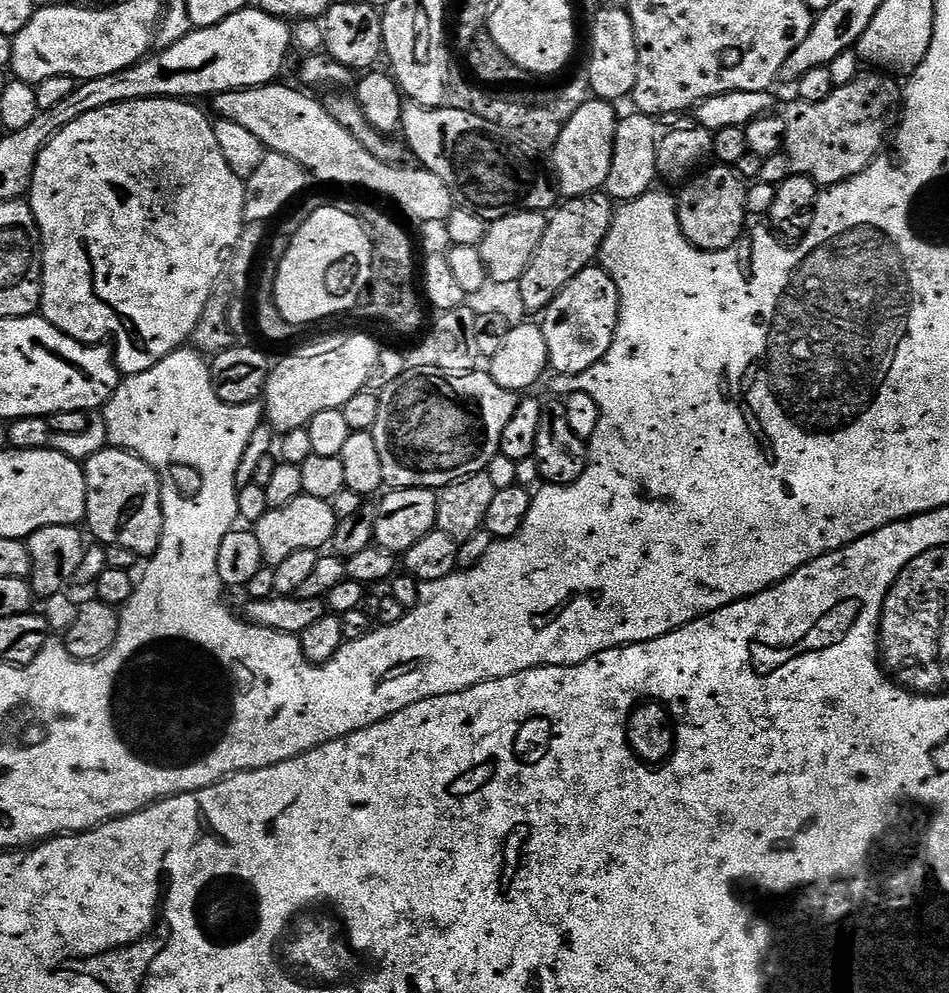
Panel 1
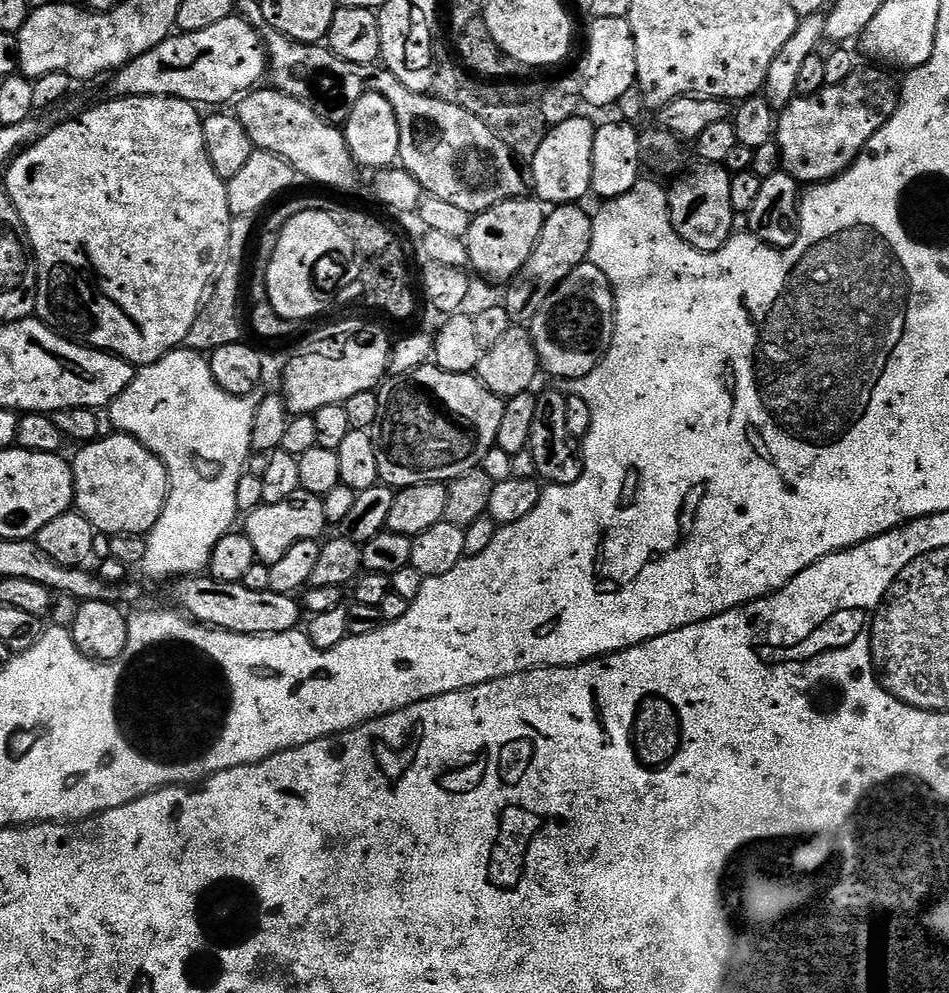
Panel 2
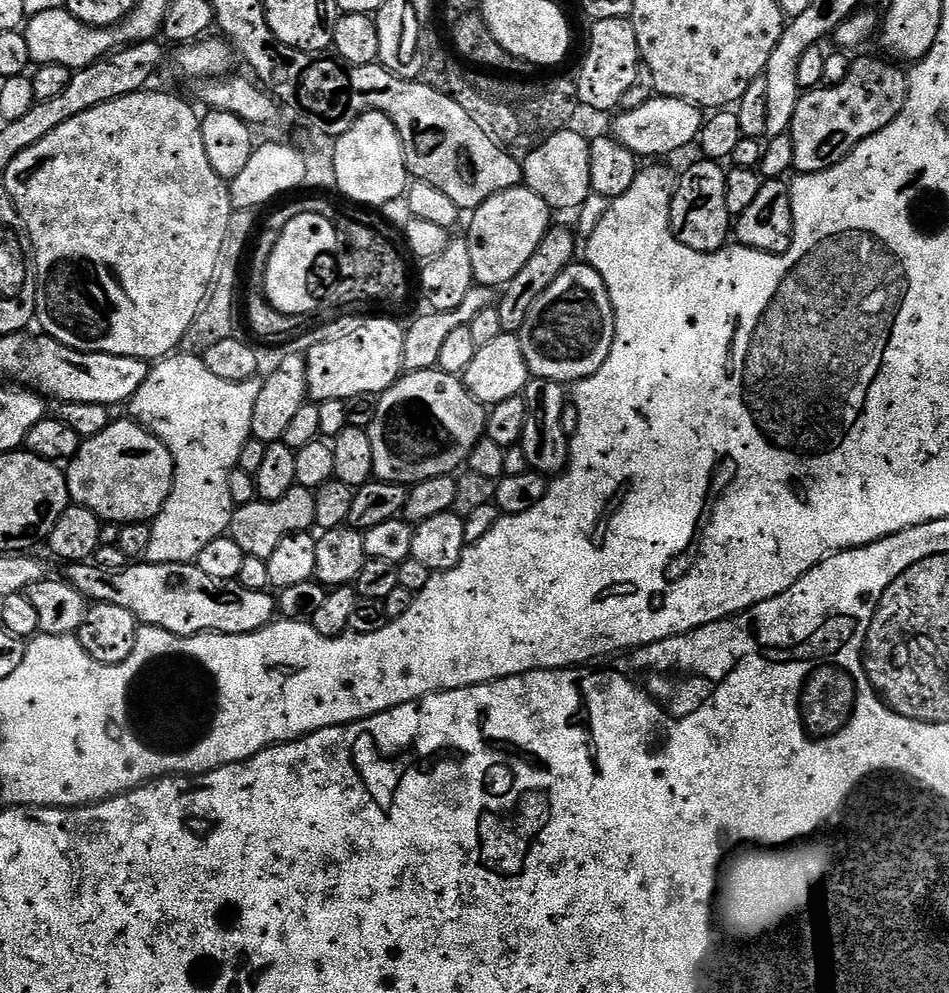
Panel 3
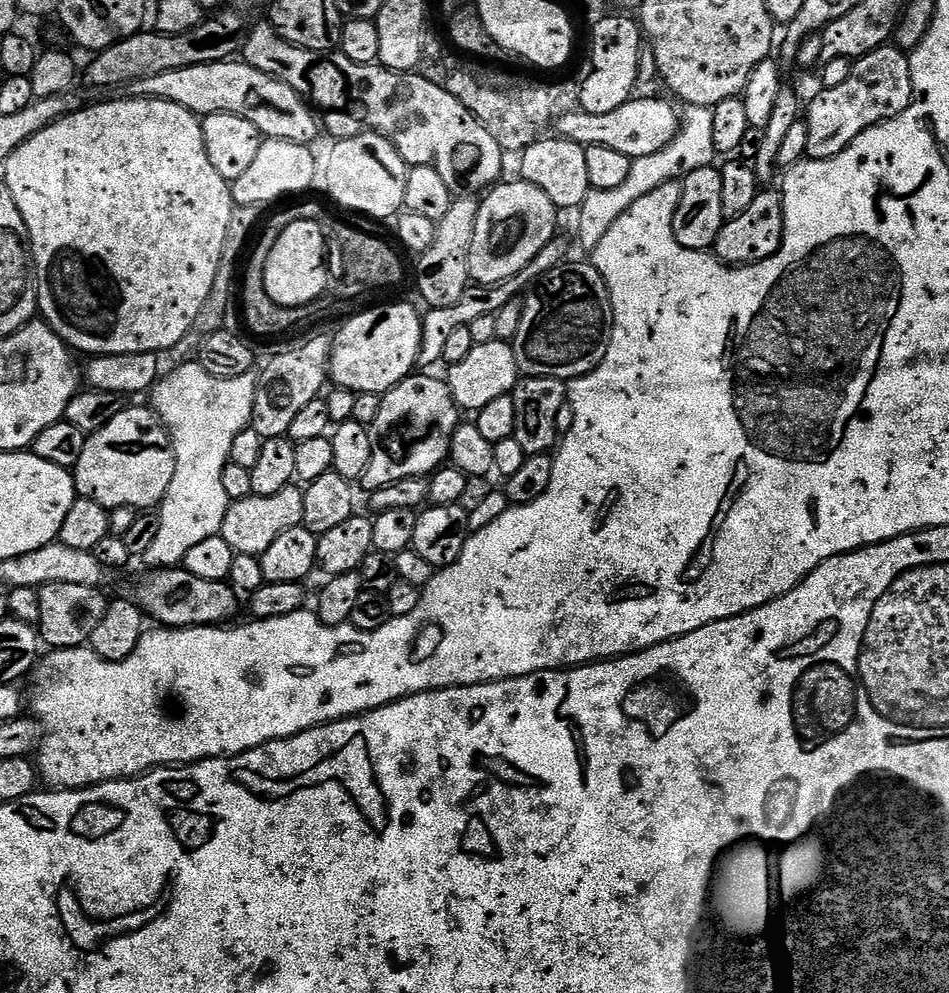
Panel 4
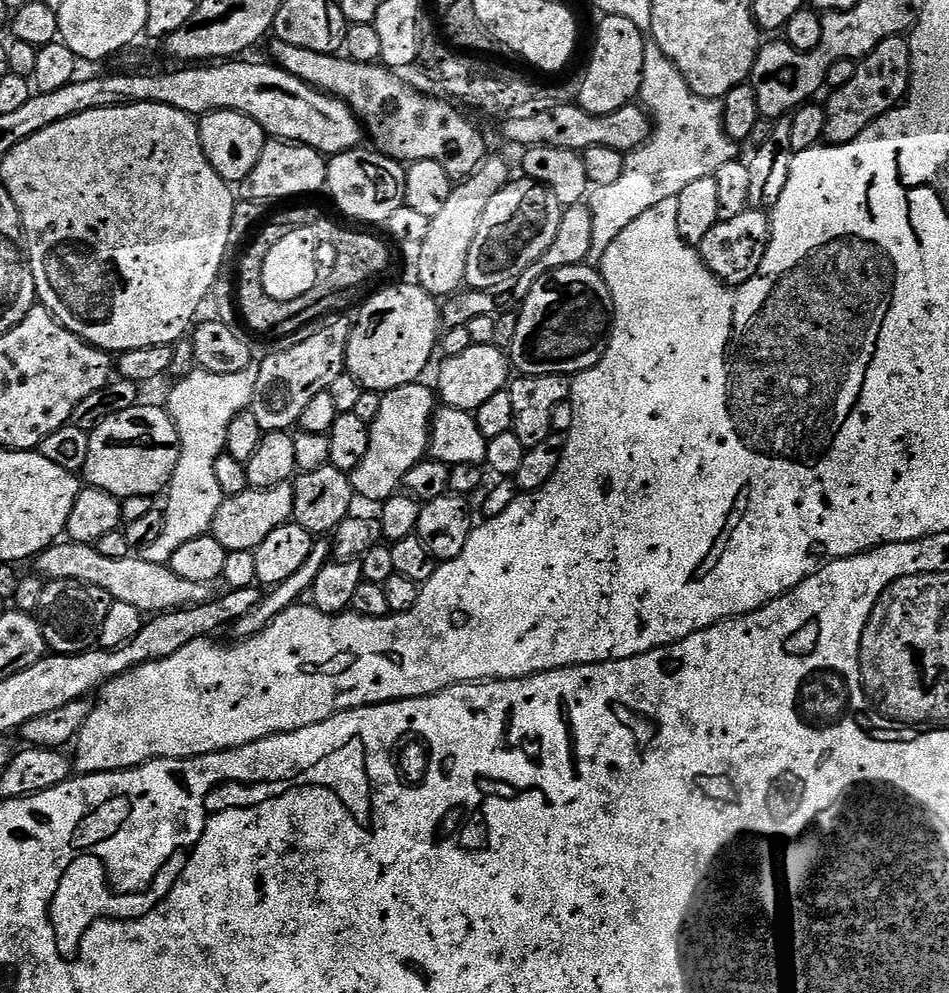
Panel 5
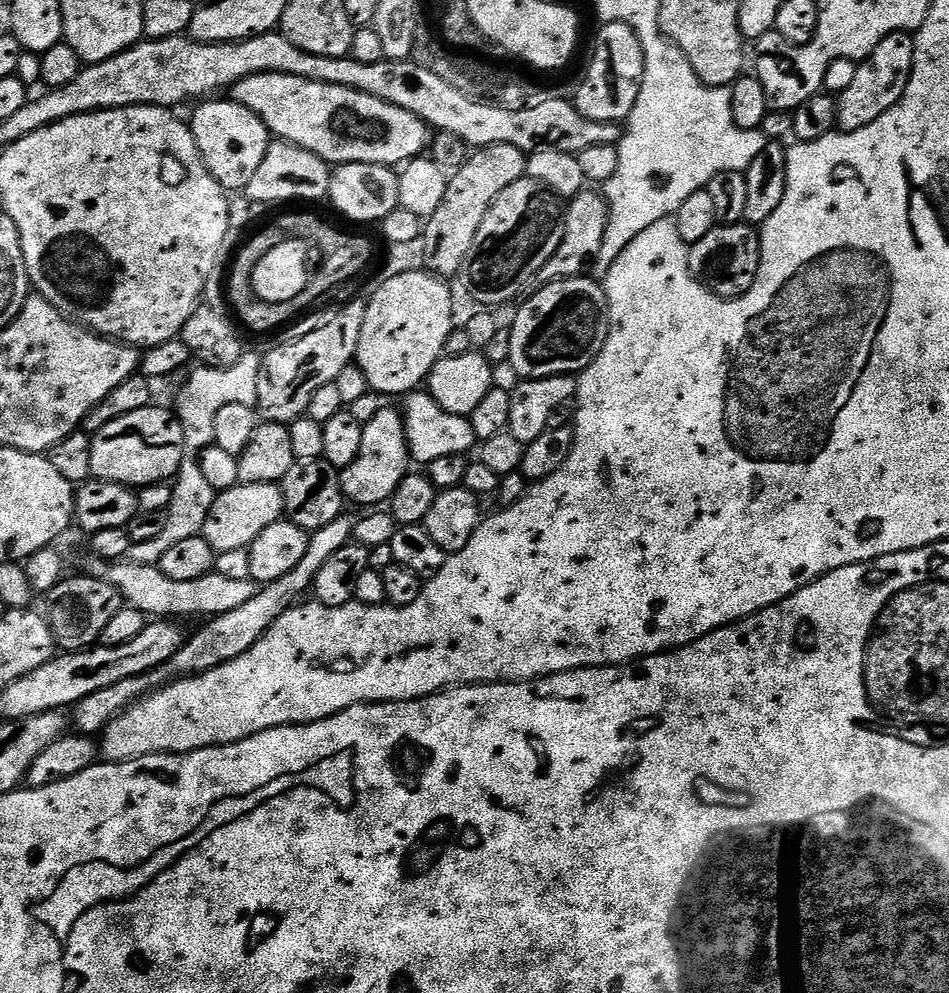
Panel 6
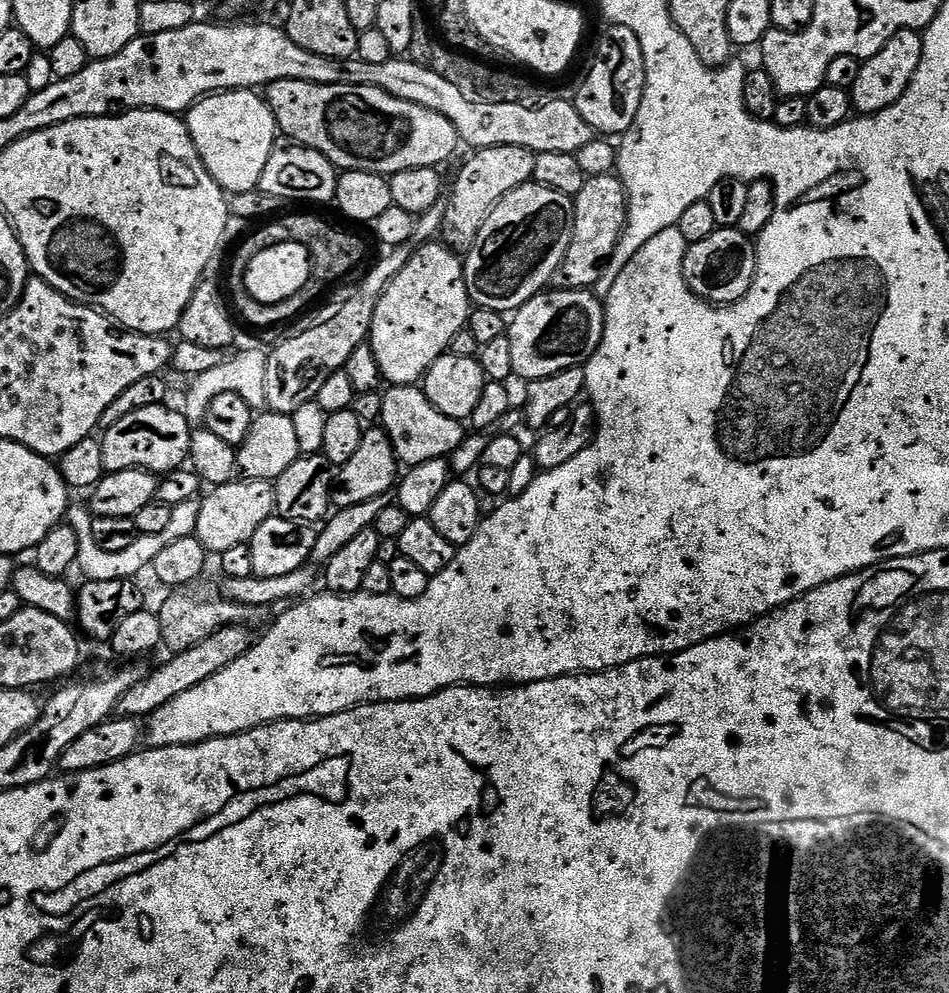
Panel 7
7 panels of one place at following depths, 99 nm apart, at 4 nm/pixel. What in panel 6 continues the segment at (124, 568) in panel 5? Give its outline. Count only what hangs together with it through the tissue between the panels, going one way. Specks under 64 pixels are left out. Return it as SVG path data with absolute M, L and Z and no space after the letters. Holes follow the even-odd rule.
M89 559L87 575L110 582L123 594L131 607L142 610L149 618L184 618L180 616L204 616L211 618L227 614L229 610L238 610L238 606L250 602L258 591L255 580L233 581L222 578L215 570L202 578L191 582L178 582L169 578L162 569L152 562L109 562L107 560Z

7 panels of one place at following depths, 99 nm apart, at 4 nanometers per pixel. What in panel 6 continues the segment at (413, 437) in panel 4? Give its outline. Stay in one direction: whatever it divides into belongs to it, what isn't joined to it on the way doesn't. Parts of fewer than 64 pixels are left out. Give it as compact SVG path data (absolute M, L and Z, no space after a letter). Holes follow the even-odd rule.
M385 406L378 410L372 421L364 425L362 436L362 450L358 452L358 458L350 467L340 473L340 481L345 497L356 504L372 504L368 506L380 506L383 502L391 501L394 490L402 482L404 476L409 475L410 451L408 448L408 433L404 428L404 418L399 411L392 406Z

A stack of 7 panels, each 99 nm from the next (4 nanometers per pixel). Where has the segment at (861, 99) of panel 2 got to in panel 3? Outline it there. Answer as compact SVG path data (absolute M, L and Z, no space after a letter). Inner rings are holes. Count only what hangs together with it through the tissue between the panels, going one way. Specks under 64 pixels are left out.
M876 56L853 59L852 69L842 82L814 88L801 95L790 129L794 142L792 166L797 173L830 170L830 166L842 162L856 145L870 138L870 134L878 134L878 130L890 126L890 122L898 118L906 106L908 77L905 69L900 69L903 67L884 60Z

